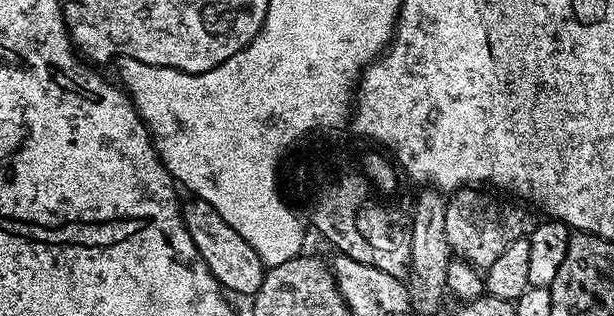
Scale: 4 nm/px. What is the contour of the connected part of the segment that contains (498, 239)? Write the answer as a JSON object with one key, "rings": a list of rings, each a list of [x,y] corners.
{"rings":[[[466,187],[456,190],[445,203],[445,231],[450,250],[478,271],[489,269],[505,248],[528,237],[535,228],[535,220],[524,204],[500,201],[492,195],[497,196],[481,187]]]}

